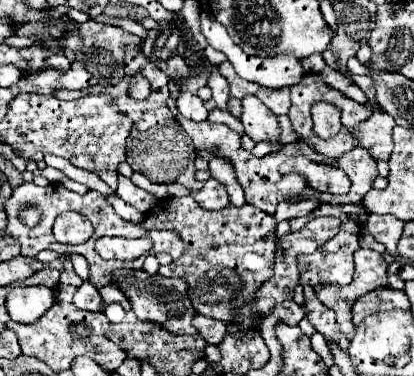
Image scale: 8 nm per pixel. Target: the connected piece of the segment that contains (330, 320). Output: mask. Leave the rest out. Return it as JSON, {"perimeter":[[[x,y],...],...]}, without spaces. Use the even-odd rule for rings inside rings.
{"perimeter":[[[304,287],[304,299],[306,299],[306,303],[310,301],[310,303],[306,305],[306,307],[308,307],[308,313],[306,313],[308,323],[312,323],[318,333],[322,333],[326,339],[336,341],[336,345],[338,345],[342,351],[346,351],[350,341],[344,339],[344,335],[338,331],[338,327],[336,327],[336,315],[334,315],[330,309],[326,309],[314,295],[316,295],[316,293],[314,293],[312,287]]]}

